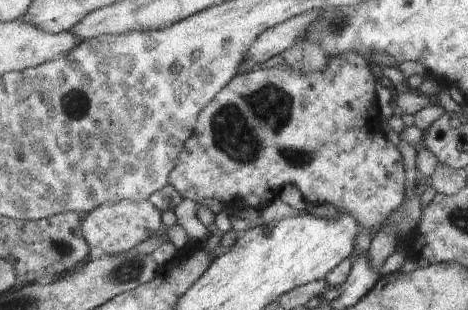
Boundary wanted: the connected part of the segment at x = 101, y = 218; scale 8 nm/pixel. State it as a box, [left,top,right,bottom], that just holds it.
[84,200,167,255]

